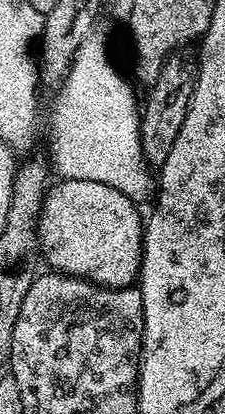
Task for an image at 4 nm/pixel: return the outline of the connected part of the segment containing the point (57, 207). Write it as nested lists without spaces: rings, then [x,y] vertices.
[[[97,180],[56,181],[43,197],[43,207],[39,213],[39,248],[41,258],[52,271],[68,274],[74,278],[85,278],[97,286],[108,286],[110,290],[125,288],[138,279],[143,263],[144,219],[139,218],[140,207],[129,200],[117,188],[101,184]]]

